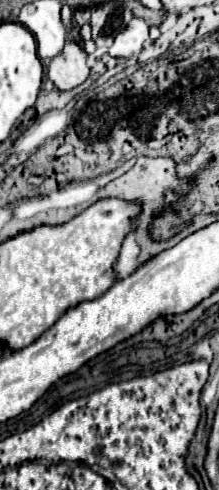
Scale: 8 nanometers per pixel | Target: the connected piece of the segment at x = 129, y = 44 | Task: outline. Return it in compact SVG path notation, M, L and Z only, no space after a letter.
M133 17L129 25L117 33L115 43L109 47L113 57L133 57L143 49L143 43L149 39L149 25L141 17Z

